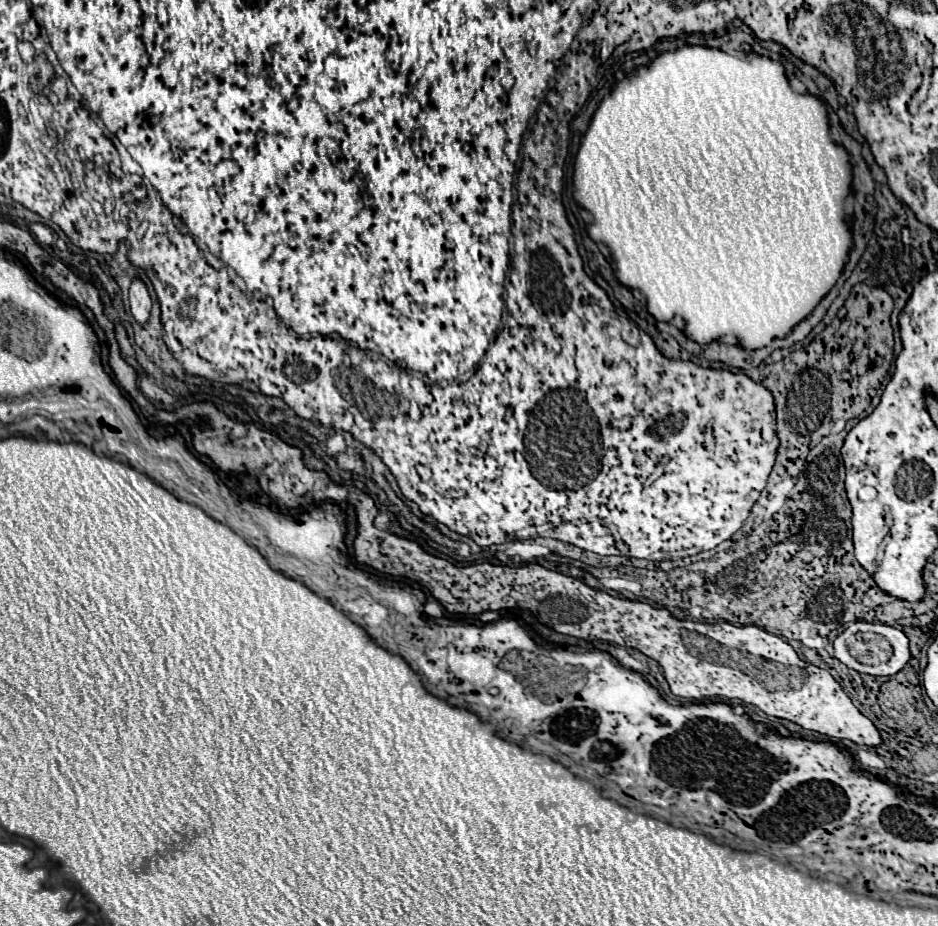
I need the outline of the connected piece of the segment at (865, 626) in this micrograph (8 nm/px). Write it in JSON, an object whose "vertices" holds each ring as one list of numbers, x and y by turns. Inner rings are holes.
{"vertices":[[854,621,834,639,834,657,858,673,868,673,868,675,876,675,876,677,894,675,910,659,908,637,902,633,902,629,890,627,886,623]]}

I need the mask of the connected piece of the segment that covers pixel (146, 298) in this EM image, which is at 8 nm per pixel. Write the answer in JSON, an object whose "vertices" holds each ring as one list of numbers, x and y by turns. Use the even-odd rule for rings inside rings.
{"vertices":[[134,279,130,285,130,309,132,315,136,317,136,321,146,323,150,317,150,307,152,307,152,299,148,293,148,287,142,279]]}

